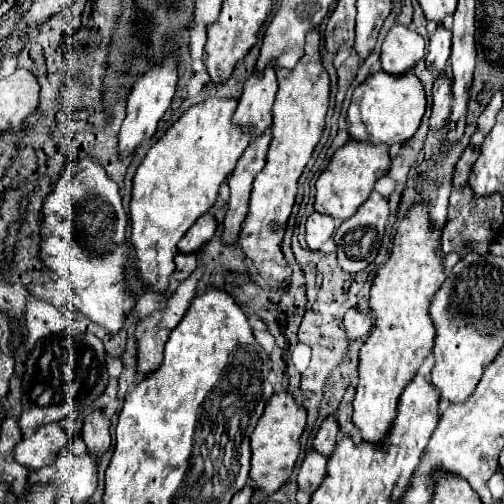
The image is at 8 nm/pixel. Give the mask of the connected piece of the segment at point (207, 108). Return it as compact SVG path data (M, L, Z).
M207 98L207 100L201 102L201 104L193 104L193 106L187 108L187 110L183 112L183 116L181 116L181 118L179 118L179 120L177 120L177 122L175 122L175 124L173 124L173 126L161 136L161 140L157 140L155 146L149 148L147 156L143 158L141 166L137 168L137 174L135 174L135 178L133 178L133 198L131 198L131 208L129 208L129 210L131 210L131 242L133 242L135 250L137 250L137 266L139 266L141 280L143 280L145 284L151 284L157 292L165 292L165 290L167 290L169 276L171 276L173 270L175 270L175 262L173 262L173 258L175 258L175 254L179 252L179 250L177 250L177 242L185 236L185 232L191 228L191 224L193 224L199 216L203 216L203 214L215 204L221 182L223 182L225 178L231 176L231 172L235 170L239 158L243 156L245 148L247 148L249 142L251 142L251 128L245 126L245 124L235 124L235 122L233 122L235 108L237 108L237 98Z

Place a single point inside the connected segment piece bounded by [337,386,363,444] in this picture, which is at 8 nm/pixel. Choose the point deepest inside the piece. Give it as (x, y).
(344, 413)

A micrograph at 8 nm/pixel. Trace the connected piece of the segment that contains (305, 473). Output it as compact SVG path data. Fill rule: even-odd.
M313 450L301 464L301 470L297 476L299 490L313 494L321 486L321 482L325 480L325 472L327 472L327 458Z

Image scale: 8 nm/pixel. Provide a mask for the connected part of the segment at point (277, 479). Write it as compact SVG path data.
M273 394L265 406L263 416L259 418L253 436L251 436L251 480L263 494L277 492L293 472L301 450L301 434L307 424L307 410L289 394Z

